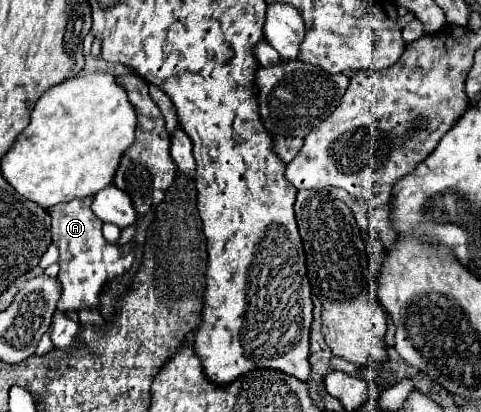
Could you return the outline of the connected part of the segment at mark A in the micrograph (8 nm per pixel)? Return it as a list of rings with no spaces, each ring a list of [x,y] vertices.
[[[92,198],[72,200],[72,202],[56,204],[48,210],[52,218],[52,242],[58,246],[58,252],[60,252],[58,280],[60,280],[62,292],[58,300],[58,310],[62,312],[98,308],[98,294],[106,284],[106,280],[124,274],[126,268],[130,268],[134,262],[132,244],[116,246],[104,240],[102,220],[92,214],[90,202]]]

